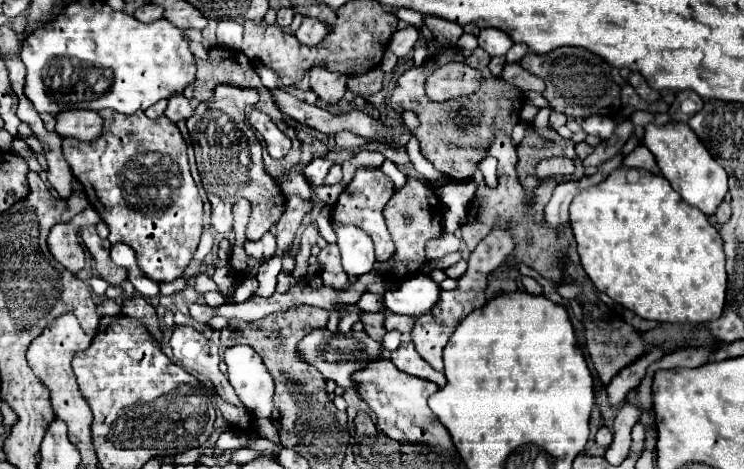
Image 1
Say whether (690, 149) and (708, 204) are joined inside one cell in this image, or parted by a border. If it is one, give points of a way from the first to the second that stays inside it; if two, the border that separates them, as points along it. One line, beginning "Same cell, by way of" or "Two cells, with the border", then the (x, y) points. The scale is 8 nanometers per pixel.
Same cell, by way of (699, 167)

